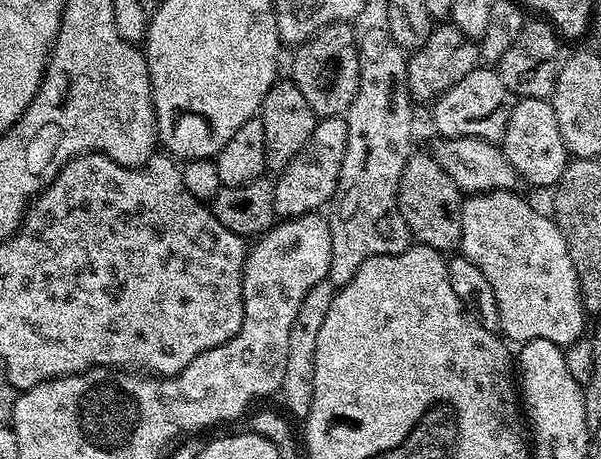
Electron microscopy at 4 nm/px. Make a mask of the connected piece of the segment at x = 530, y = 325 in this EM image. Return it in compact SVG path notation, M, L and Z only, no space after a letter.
M498 189L492 193L476 193L468 196L464 200L461 211L461 239L458 248L461 250L462 256L467 257L469 263L473 263L473 267L477 267L477 271L481 271L481 275L485 275L485 279L489 279L489 284L493 287L493 295L497 295L497 311L501 311L501 333L508 342L522 343L533 339L549 339L549 343L557 343L561 347L566 347L584 336L583 317L585 318L585 310L579 294L577 271L573 267L573 259L569 259L569 247L565 247L565 235L561 235L554 219L548 214L546 217L541 210L534 209L525 198L518 197L517 194L518 192L515 191Z

